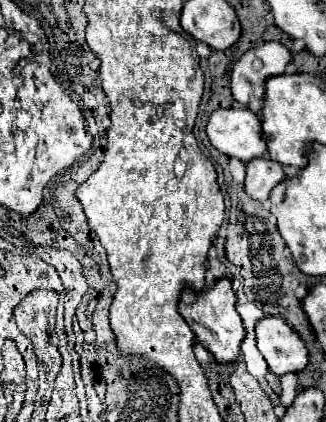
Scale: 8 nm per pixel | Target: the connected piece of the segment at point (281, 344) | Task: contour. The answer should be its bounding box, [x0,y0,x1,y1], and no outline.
[256,318,308,376]

